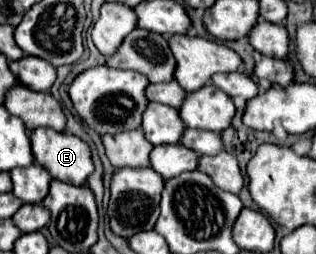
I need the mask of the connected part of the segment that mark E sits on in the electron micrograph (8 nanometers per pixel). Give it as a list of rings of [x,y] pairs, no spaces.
[[[41,127],[31,133],[31,147],[35,161],[43,165],[53,179],[69,185],[83,185],[93,173],[91,149],[75,135]]]

